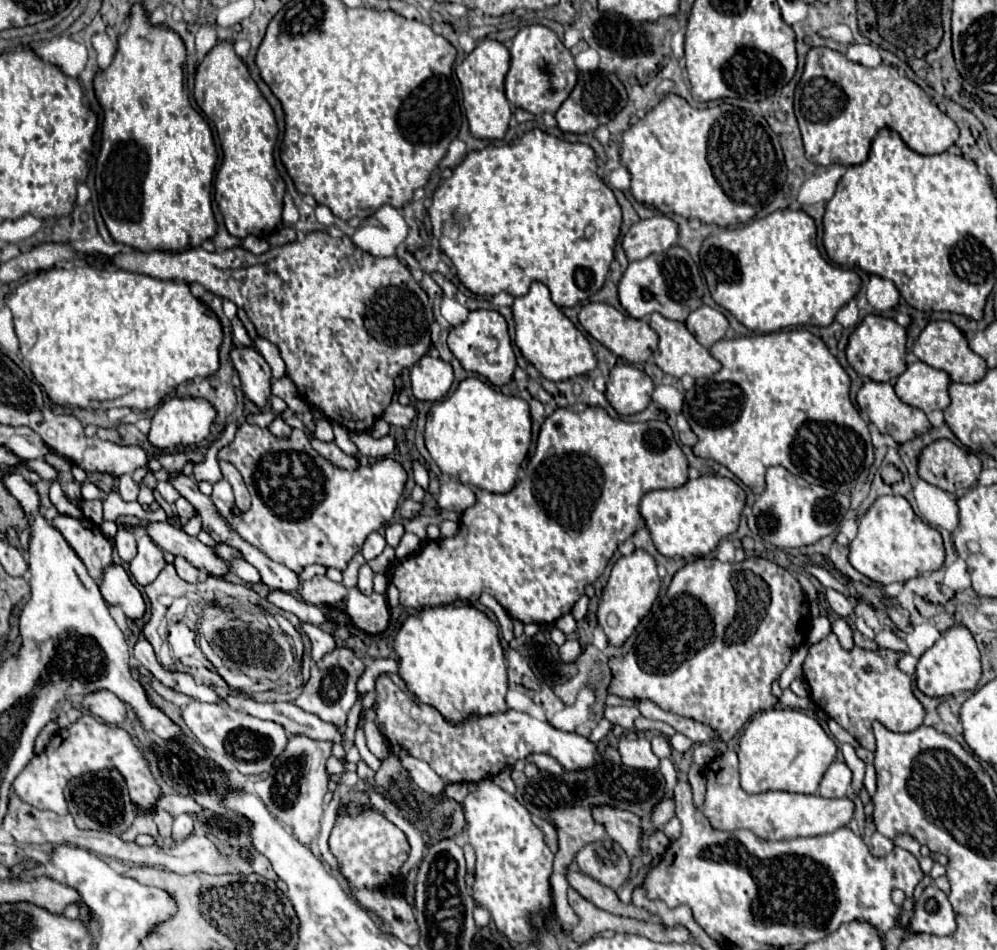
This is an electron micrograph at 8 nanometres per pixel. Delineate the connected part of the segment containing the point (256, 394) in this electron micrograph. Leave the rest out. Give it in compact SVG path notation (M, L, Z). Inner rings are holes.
M233 348L235 370L241 378L243 394L257 406L265 408L271 396L271 372L255 348Z

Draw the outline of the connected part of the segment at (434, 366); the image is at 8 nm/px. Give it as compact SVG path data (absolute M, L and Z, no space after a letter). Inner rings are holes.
M423 356L411 368L411 392L417 400L441 400L453 382L453 368L451 364L443 362L441 358Z

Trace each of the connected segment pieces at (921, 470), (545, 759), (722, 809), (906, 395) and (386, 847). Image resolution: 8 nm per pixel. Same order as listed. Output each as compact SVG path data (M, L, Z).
M945 438L925 446L917 462L919 478L953 494L969 490L981 470L981 461L974 453Z
M533 754L533 756L529 756L529 758L527 758L527 762L533 762L533 764L537 764L537 768L539 768L539 770L549 770L549 772L563 772L561 764L559 764L555 758L547 756L547 754Z
M733 750L723 752L709 764L707 770L707 798L703 804L705 816L709 816L717 830L747 828L763 840L785 840L797 836L821 836L829 834L853 820L855 804L851 798L823 798L819 794L791 794L791 792L765 792L747 794L739 786L737 754Z
M917 360L909 364L907 370L895 380L895 392L905 404L921 408L925 414L929 414L949 406L949 384L951 378L947 372L935 370Z
M341 804L337 810L337 822L329 836L329 850L339 860L339 872L355 888L385 890L383 886L397 886L401 882L401 866L409 856L407 836L379 812L363 806L361 812L351 814L349 804Z

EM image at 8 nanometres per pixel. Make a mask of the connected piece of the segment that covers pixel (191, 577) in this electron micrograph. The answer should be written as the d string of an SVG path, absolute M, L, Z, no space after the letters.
M177 556L173 560L173 566L179 574L179 578L183 578L185 582L197 582L197 580L205 580L209 574L205 570L199 570L199 568L193 568L183 556Z

